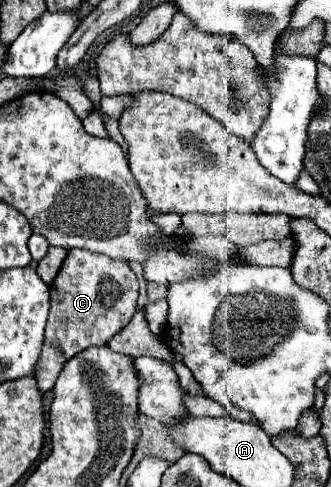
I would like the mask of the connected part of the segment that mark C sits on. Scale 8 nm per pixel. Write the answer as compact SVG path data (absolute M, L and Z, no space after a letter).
M72 248L68 250L56 280L50 284L50 296L52 302L46 324L46 340L34 374L42 392L56 384L66 360L88 346L106 344L130 322L136 312L138 280L126 260L114 260L104 254Z

